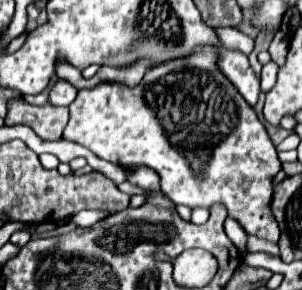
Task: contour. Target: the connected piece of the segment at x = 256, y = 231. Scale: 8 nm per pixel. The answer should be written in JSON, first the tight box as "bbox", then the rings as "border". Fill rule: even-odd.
{"bbox":[62,46,280,242],"border":[[[196,46],[188,58],[176,58],[150,68],[134,88],[116,82],[100,82],[90,90],[80,90],[78,98],[70,104],[70,120],[62,138],[78,142],[98,158],[122,168],[146,166],[160,176],[160,190],[174,204],[184,204],[188,208],[210,208],[216,202],[224,204],[228,216],[238,220],[246,234],[278,242],[280,230],[270,212],[270,200],[274,188],[272,178],[280,172],[280,160],[252,106],[244,102],[218,68],[218,56],[220,52],[216,46]],[[210,138],[220,140],[212,144]]]}

